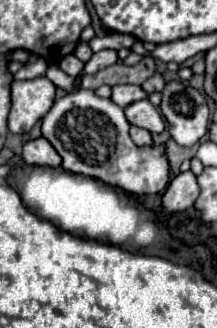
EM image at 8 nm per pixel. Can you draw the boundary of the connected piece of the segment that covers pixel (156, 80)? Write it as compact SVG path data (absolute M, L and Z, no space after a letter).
M155 73L155 75L151 75L143 85L141 85L147 93L153 93L153 91L163 91L165 89L165 79L163 79L163 75L161 73Z

